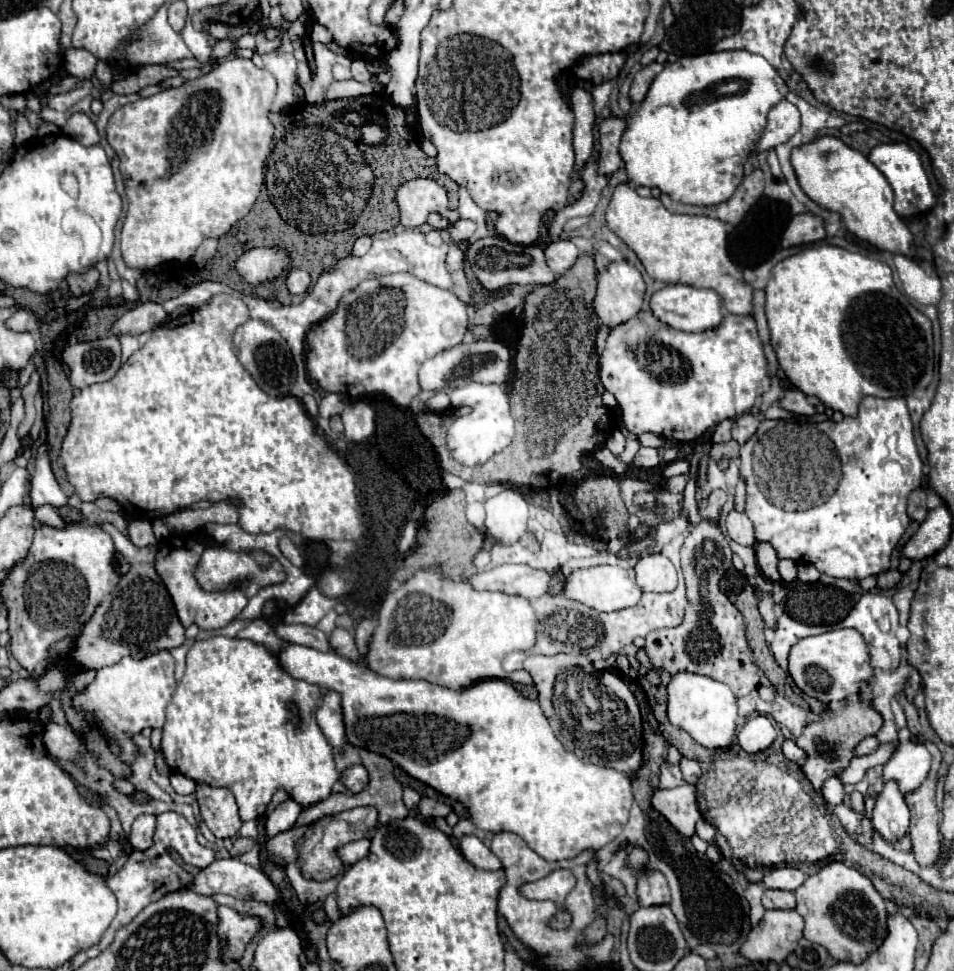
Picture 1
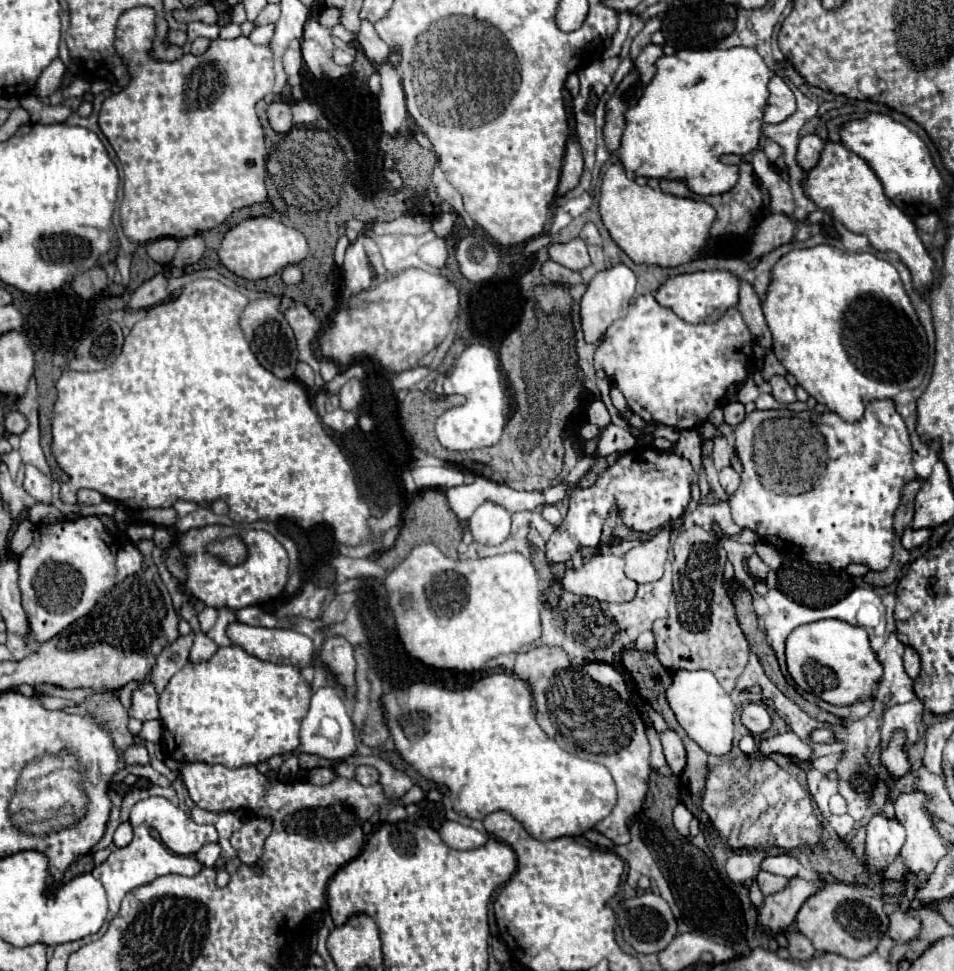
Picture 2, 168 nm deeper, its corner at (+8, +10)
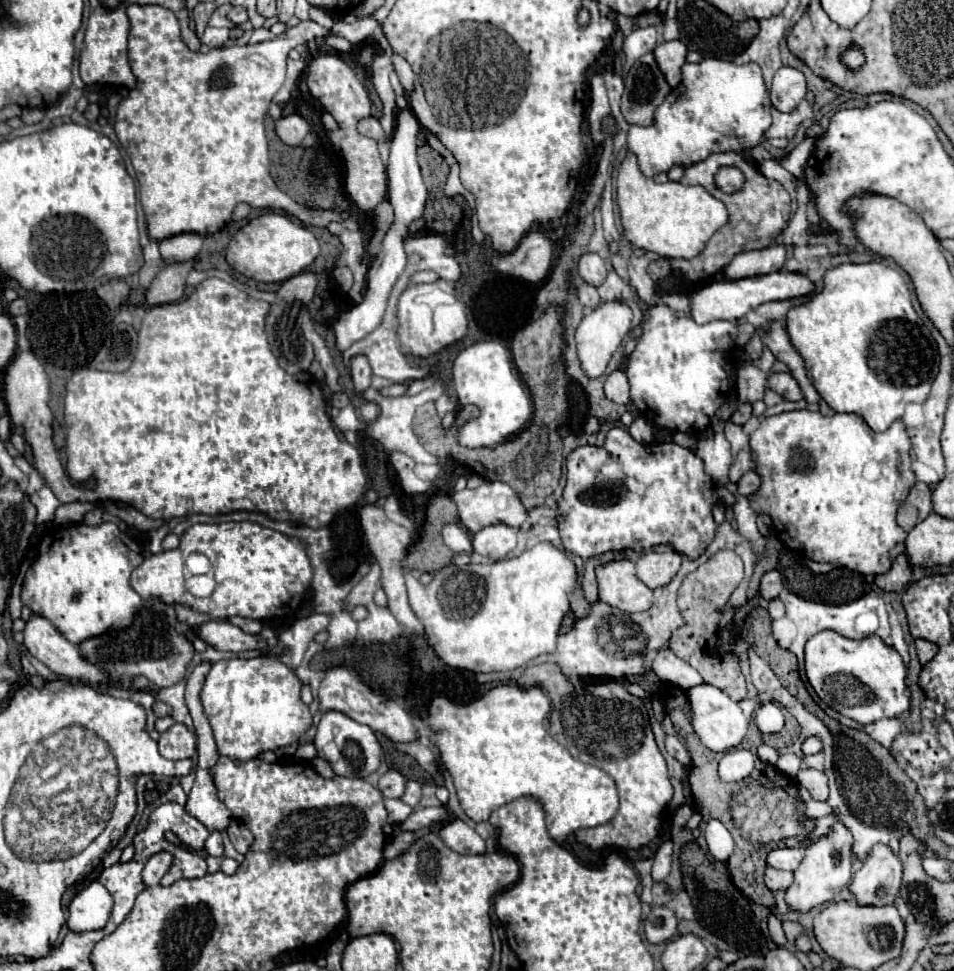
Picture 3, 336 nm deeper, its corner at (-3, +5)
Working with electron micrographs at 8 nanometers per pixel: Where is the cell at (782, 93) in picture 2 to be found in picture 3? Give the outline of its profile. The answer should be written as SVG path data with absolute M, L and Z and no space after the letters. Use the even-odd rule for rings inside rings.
M780 67L772 81L772 105L780 113L792 113L806 95L806 79L794 67Z

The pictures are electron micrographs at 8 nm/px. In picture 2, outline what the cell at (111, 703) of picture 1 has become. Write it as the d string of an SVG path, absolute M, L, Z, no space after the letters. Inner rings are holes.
M139 682L139 690L135 690L133 694L133 706L129 708L129 716L141 722L159 718L157 702L159 702L159 696L155 692L155 686L151 682Z

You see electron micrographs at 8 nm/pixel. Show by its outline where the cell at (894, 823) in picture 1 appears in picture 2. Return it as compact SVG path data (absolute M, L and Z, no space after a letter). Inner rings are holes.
M883 814L871 818L869 826L867 826L867 840L865 840L865 866L871 874L883 874L885 868L889 864L895 862L895 858L899 856L901 848L903 848L903 840L905 840L905 828L893 818L885 818Z

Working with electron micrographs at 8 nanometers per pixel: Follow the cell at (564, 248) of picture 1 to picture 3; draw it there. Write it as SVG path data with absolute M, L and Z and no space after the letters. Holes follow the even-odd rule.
M584 253L578 259L578 275L590 283L590 285L600 285L606 279L606 263L596 255L596 253Z

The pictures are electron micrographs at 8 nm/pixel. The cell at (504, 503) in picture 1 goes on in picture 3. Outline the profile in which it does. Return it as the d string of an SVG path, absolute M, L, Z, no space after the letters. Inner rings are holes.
M494 523L478 531L472 539L472 549L480 555L502 559L516 547L516 529L506 523Z

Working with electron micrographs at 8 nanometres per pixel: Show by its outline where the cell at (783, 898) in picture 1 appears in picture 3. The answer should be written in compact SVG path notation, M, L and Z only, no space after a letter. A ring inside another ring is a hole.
M768 867L766 869L766 875L764 875L764 881L766 881L766 887L770 891L778 891L778 889L786 891L792 885L794 875L790 871L778 871L778 869L770 869Z

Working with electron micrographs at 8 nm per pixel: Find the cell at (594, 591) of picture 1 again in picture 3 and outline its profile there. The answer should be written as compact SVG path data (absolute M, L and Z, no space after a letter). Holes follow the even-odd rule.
M618 559L596 567L598 599L624 613L646 611L652 605L652 589L648 589L636 575L634 563Z

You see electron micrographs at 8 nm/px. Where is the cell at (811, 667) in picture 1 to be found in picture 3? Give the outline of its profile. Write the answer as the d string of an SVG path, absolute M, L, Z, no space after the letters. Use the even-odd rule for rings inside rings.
M826 629L808 639L804 655L806 677L812 689L840 715L868 725L910 709L910 697L906 693L906 665L896 649L888 647L878 635L856 641Z

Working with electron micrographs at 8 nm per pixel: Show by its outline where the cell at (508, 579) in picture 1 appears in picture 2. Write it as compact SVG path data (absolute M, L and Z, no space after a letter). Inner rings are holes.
M643 444L625 452L589 488L581 488L579 484L571 488L567 516L547 540L547 562L567 562L583 546L597 548L603 524L613 506L617 506L623 524L635 532L649 534L667 526L685 514L693 484L697 484L697 472L689 460L673 450L657 450L653 444Z

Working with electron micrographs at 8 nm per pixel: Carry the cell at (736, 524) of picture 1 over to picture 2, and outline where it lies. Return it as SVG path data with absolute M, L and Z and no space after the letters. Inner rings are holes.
M725 466L719 472L719 480L721 480L721 486L727 490L727 494L733 494L739 486L739 474L731 466Z

